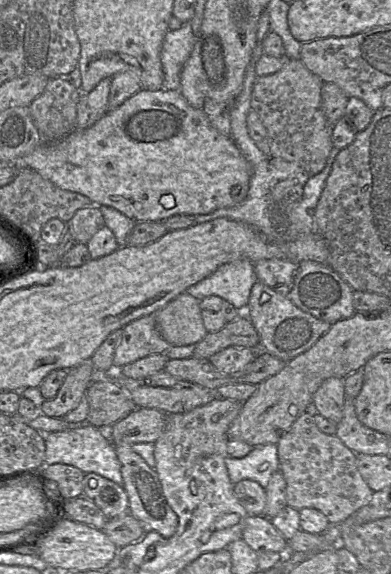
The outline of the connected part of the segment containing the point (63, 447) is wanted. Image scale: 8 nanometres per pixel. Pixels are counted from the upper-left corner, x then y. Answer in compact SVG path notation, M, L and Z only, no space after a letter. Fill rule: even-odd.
M89 424L82 428L43 434L45 441L44 465L61 463L75 466L85 474L96 473L123 486L121 465L106 430L108 429L101 429Z

